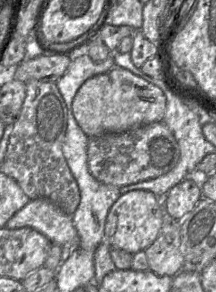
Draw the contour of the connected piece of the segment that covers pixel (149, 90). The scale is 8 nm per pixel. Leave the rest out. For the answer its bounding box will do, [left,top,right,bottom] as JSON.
[72,65,166,137]

